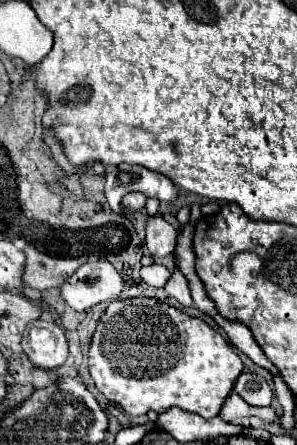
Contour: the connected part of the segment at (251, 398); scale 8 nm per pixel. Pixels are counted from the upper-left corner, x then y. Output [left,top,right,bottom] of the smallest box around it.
[234,372,272,406]

